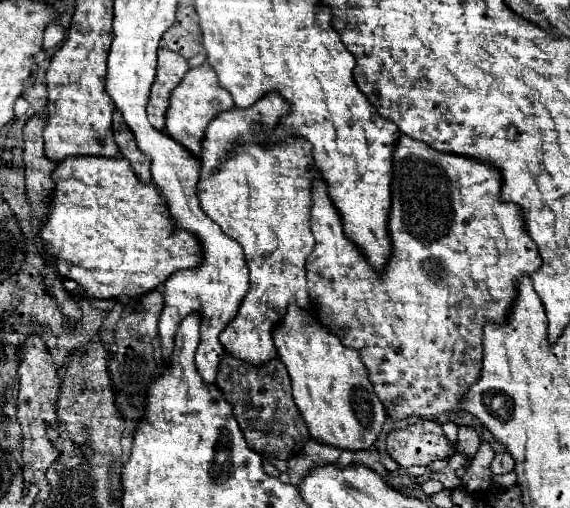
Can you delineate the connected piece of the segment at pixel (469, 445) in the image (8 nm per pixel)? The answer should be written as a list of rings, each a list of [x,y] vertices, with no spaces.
[[[460,426],[460,430],[458,430],[458,452],[462,456],[466,456],[466,460],[472,460],[476,450],[478,450],[478,446],[480,446],[480,438],[474,432],[474,428]]]

